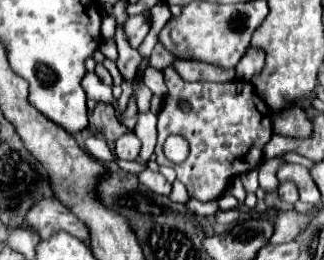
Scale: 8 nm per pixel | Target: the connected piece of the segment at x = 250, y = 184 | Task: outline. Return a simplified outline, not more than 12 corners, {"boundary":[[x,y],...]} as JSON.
{"boundary":[[258,171],[240,176],[246,192],[259,188]]}

